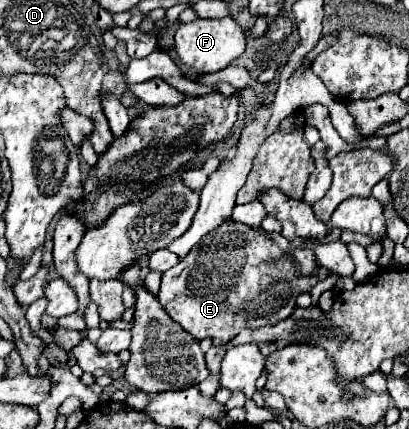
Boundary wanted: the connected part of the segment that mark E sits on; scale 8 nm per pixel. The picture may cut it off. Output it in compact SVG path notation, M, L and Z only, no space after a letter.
M239 222L221 224L197 246L201 248L193 248L185 260L163 274L161 292L157 298L171 320L183 326L183 330L187 330L195 340L209 336L213 338L215 346L227 344L245 328L261 328L289 318L295 310L295 298L301 292L309 292L319 280L325 280L331 274L331 270L317 266L309 276L303 276L299 264L289 252L281 250L267 234Z

